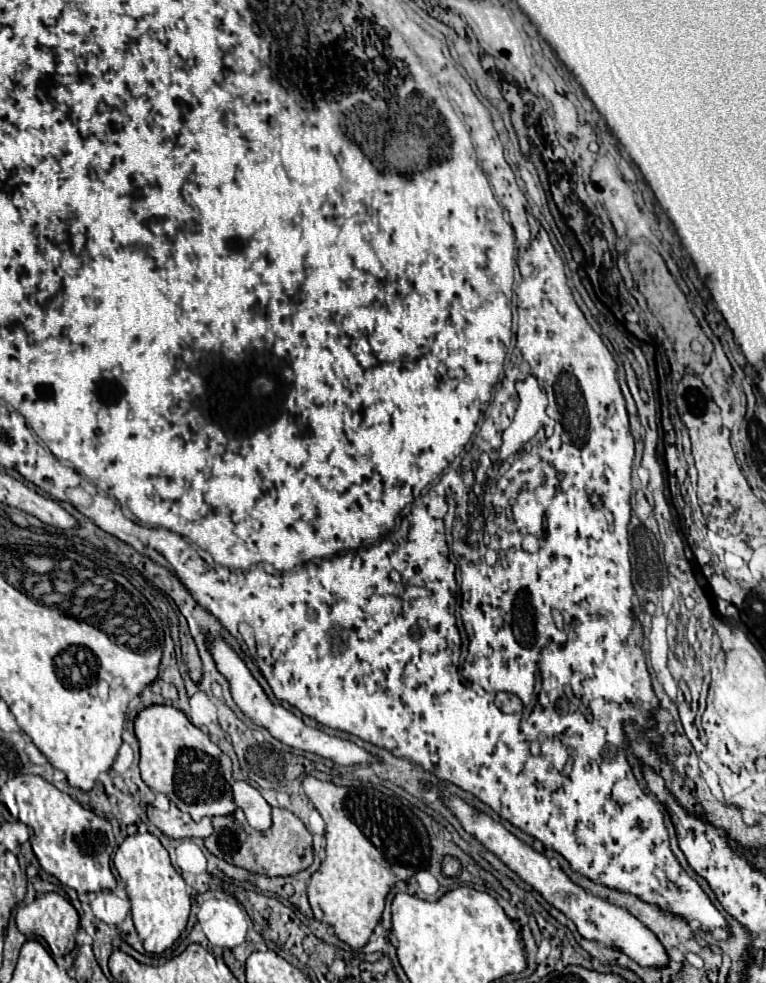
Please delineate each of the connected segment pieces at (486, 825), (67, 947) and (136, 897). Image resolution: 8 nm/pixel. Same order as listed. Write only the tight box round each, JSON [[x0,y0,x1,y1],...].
[[446,796,668,966],[16,892,78,956],[114,832,190,954]]

